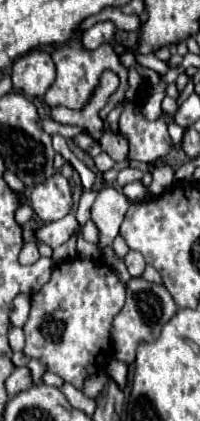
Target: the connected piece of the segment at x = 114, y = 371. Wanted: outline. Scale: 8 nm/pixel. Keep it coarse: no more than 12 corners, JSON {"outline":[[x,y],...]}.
{"outline":[[116,359],[110,363],[110,375],[126,385],[128,367]]}

